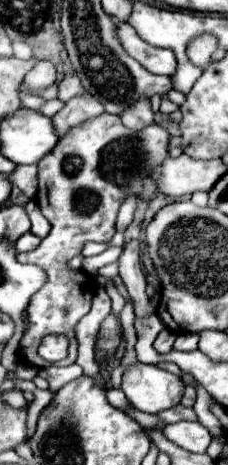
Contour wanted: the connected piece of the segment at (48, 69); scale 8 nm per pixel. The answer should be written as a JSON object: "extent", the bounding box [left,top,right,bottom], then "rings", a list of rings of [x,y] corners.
{"extent":[22,60,56,96],"rings":[[[40,60],[24,78],[24,88],[22,92],[24,94],[30,94],[30,96],[36,96],[40,90],[52,86],[56,82],[56,70],[50,62],[46,60]]]}

